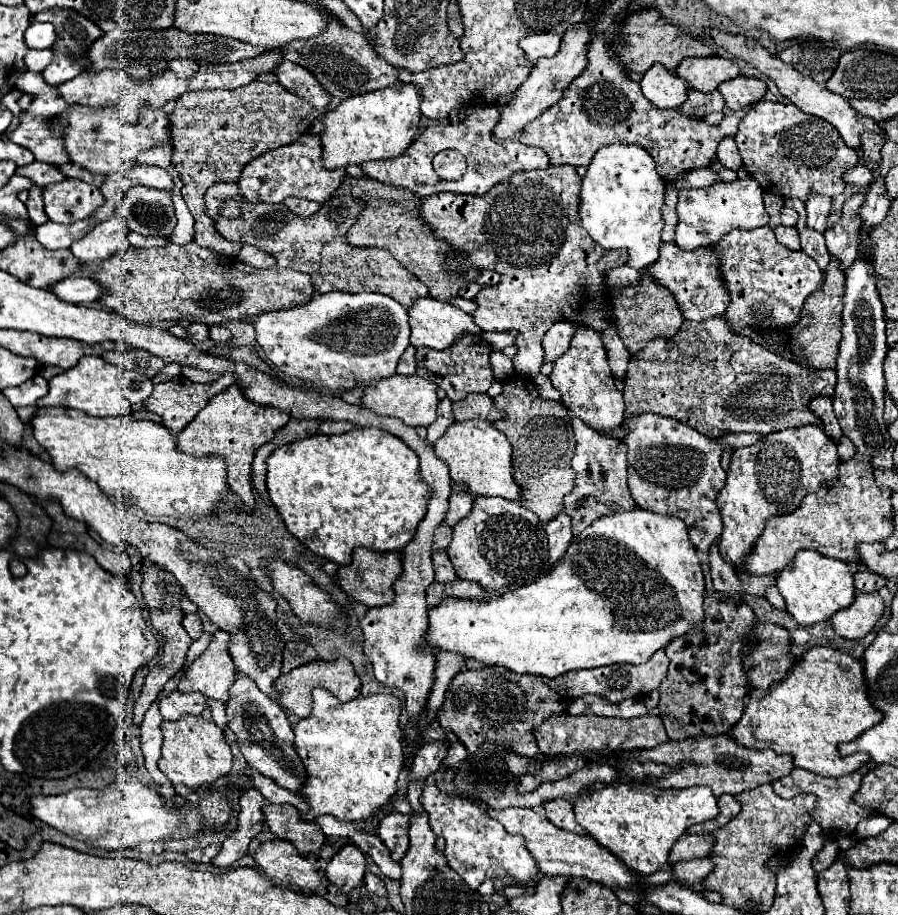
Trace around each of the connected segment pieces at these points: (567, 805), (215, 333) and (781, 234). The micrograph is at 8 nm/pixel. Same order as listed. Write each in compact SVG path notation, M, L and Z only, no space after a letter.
M554 799L554 801L548 801L544 805L544 811L546 811L546 817L556 825L556 827L562 827L566 831L572 831L576 835L588 835L584 827L580 827L574 819L574 811L572 811L572 803L568 799Z
M212 325L210 327L210 339L216 341L216 343L226 343L226 341L232 339L232 333L222 325Z
M778 225L778 227L774 229L774 233L776 233L776 239L778 239L782 245L786 245L788 249L794 249L794 251L800 249L800 237L798 237L798 231L796 231L794 227Z

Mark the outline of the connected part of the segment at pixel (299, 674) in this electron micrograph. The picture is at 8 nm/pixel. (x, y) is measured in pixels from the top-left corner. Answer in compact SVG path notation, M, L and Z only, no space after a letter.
M340 657L340 659L332 661L332 663L322 661L322 659L312 661L312 663L306 663L306 665L302 665L302 667L292 669L292 671L286 673L286 675L280 675L278 681L274 683L274 689L278 691L278 705L280 705L286 713L296 715L296 717L308 717L310 705L312 705L310 693L312 693L312 689L316 689L316 687L322 687L322 689L330 691L336 699L340 699L342 703L346 703L346 701L352 701L352 699L356 699L356 697L360 695L360 687L362 687L362 685L360 685L360 679L358 679L352 663L350 663L348 659L344 659L344 657Z

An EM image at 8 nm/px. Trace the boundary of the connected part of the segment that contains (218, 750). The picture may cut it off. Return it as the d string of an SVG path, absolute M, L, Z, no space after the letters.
M180 717L178 721L162 721L162 757L158 761L158 769L174 783L182 783L188 789L204 789L212 785L216 779L228 775L232 767L230 745L226 743L224 731L218 729L212 721L202 717Z

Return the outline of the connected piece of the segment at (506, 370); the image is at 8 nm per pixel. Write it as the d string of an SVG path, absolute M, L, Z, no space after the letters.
M492 351L490 355L490 365L492 365L492 373L498 381L504 381L508 379L510 375L514 375L514 367L512 367L512 361L504 357L502 351Z

